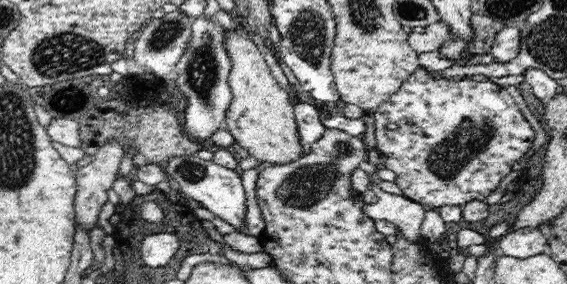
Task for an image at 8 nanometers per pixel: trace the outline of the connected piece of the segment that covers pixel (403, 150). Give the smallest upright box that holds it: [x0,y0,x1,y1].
[374,66,536,207]

